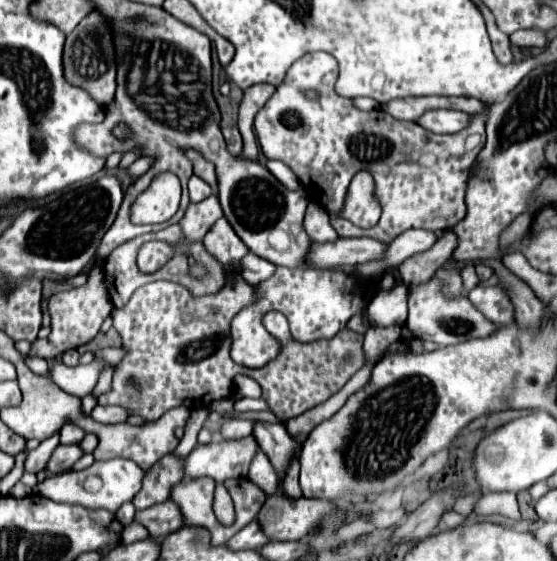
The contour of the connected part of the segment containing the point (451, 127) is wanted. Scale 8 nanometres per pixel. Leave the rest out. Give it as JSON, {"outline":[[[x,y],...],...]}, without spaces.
{"outline":[[[431,109],[427,115],[419,117],[417,123],[431,133],[457,133],[469,123],[469,115],[463,111]]]}

